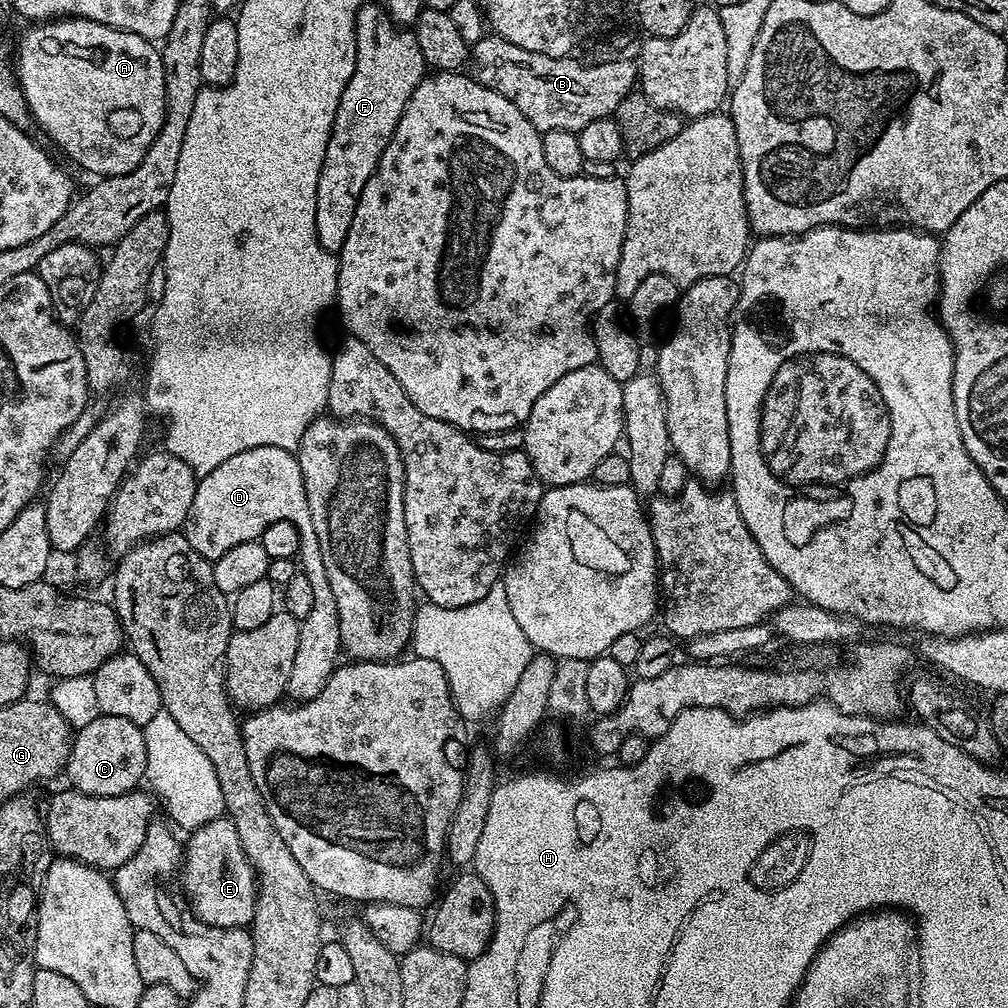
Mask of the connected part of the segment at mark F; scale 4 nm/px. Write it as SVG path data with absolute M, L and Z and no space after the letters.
M366 2L356 15L354 74L350 74L350 82L346 82L346 90L342 90L322 174L318 174L316 233L318 242L328 252L339 253L342 242L346 242L358 198L366 182L370 182L376 163L406 110L406 102L410 102L410 94L414 94L425 75L426 65L422 50L418 50L415 31L401 30L383 3Z

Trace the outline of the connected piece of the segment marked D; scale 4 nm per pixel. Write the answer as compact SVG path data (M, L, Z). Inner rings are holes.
M258 446L254 450L234 454L234 458L226 458L222 466L214 466L212 472L197 479L194 502L184 521L182 533L198 554L215 562L232 547L255 541L258 526L270 522L294 522L298 528L298 568L303 576L310 578L310 587L313 588L313 609L300 621L298 650L294 654L294 666L290 670L286 693L289 701L305 704L326 690L326 682L330 682L336 673L342 649L338 606L330 580L326 577L322 546L318 543L318 534L314 534L314 518L310 518L310 502L306 502L306 488L297 453L278 446Z

